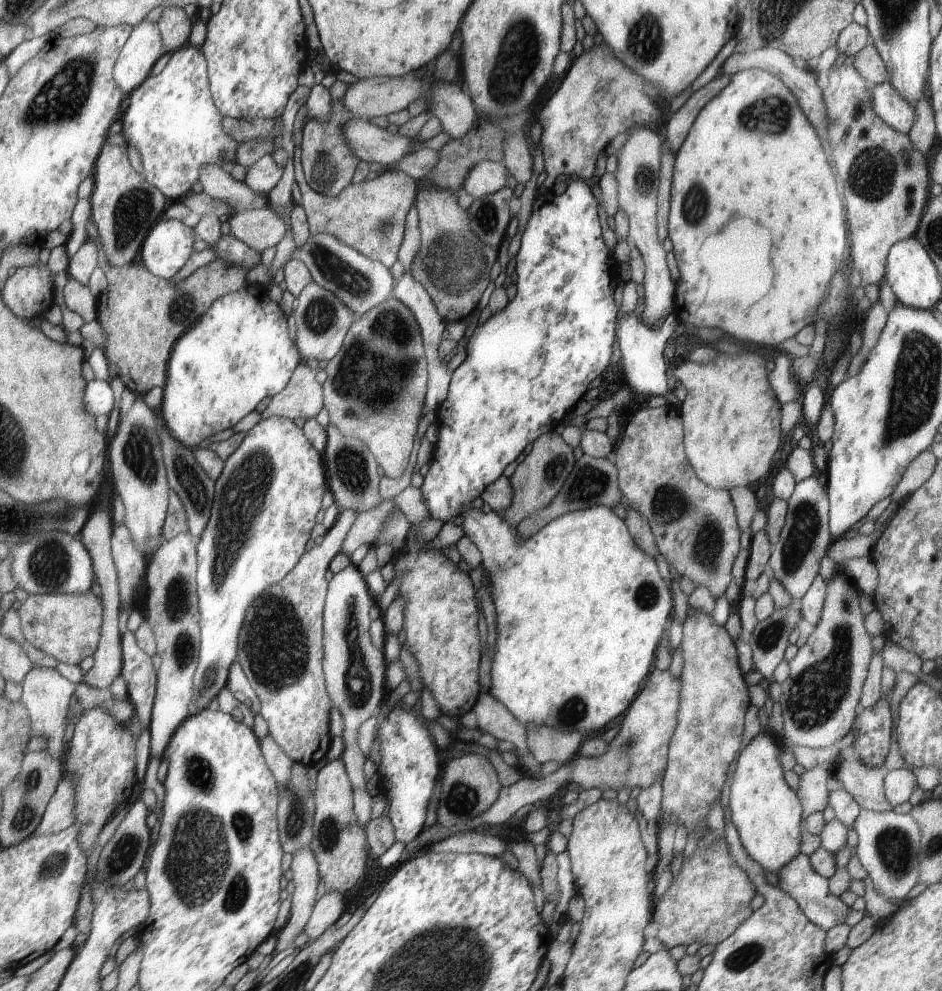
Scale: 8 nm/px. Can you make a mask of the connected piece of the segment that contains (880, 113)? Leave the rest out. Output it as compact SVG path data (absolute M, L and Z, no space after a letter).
M888 80L874 85L871 94L874 113L893 130L907 135L916 118L914 106Z

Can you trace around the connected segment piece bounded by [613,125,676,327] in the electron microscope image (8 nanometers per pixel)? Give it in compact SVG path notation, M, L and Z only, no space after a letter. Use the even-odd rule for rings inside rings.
M641 125L633 127L627 134L625 144L617 154L617 166L613 172L617 180L618 208L626 215L628 220L628 233L626 238L631 246L637 247L642 254L645 263L645 276L642 280L644 309L641 312L642 322L648 327L656 324L659 318L663 318L673 308L673 296L675 296L676 284L669 278L667 264L665 264L665 252L659 244L656 231L656 196L660 183L659 176L659 150L661 150L661 138Z

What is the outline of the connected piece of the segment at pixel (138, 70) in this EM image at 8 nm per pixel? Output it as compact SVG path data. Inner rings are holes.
M143 21L134 27L114 68L115 80L124 94L131 95L151 76L153 66L165 53L160 24Z

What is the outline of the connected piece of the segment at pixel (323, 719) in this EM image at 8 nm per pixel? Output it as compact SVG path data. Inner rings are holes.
M345 509L340 514L337 524L327 530L324 540L307 551L297 566L277 584L270 586L266 593L248 610L246 621L240 632L239 654L236 662L242 666L245 675L260 700L260 714L267 722L269 734L273 735L278 743L294 762L302 762L312 767L319 760L325 758L331 746L331 720L329 710L334 702L330 697L329 687L324 673L324 610L330 588L327 580L329 564L342 550L342 544L349 531L359 518L358 510Z

